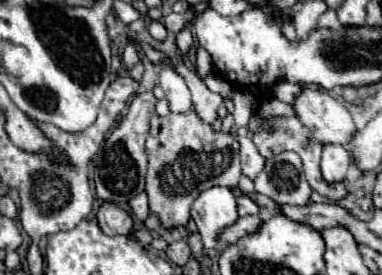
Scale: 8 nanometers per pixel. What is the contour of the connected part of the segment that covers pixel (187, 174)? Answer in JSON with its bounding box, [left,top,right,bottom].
[145,110,241,230]

